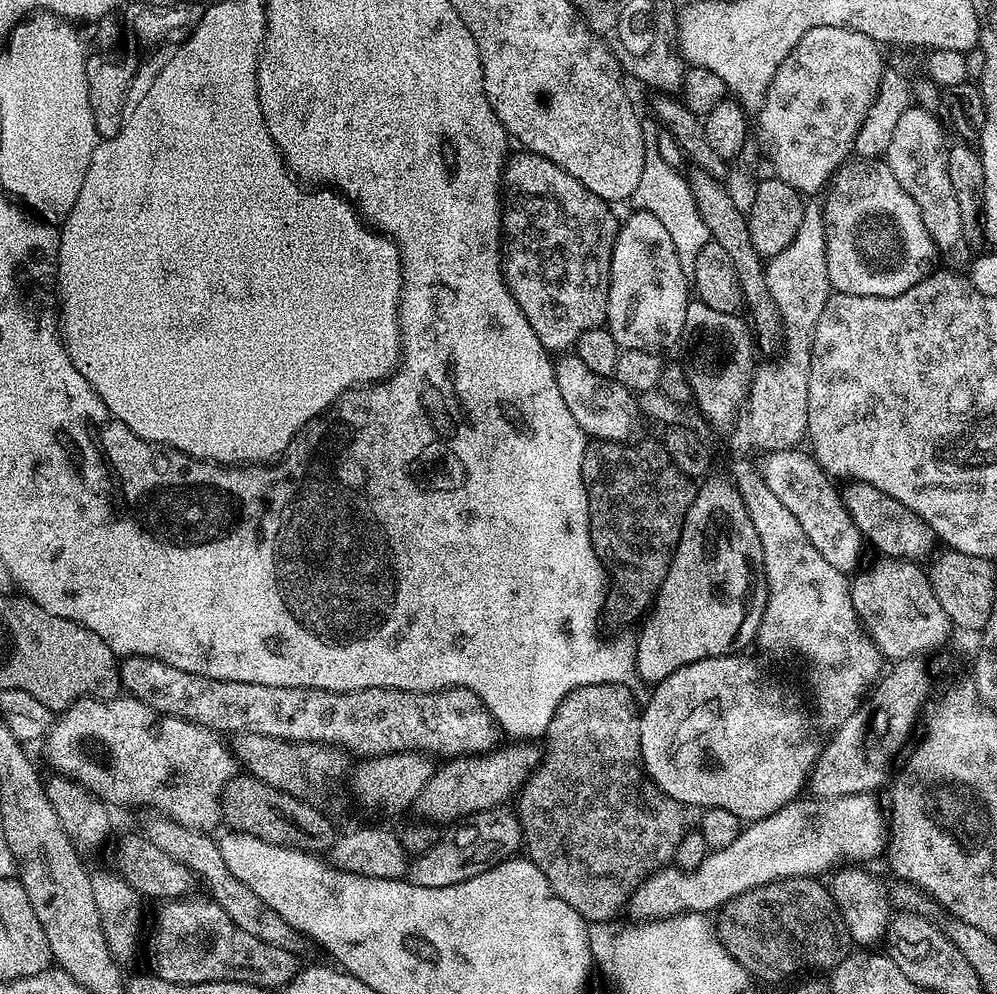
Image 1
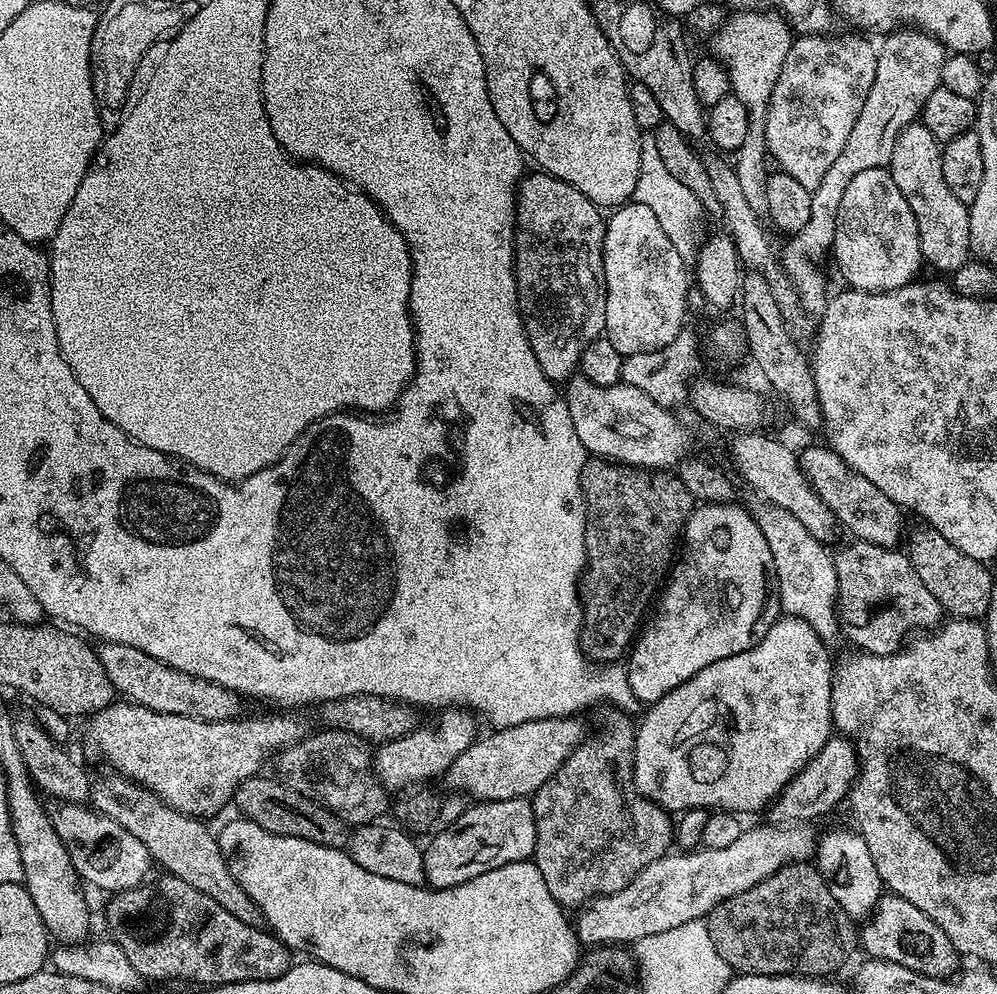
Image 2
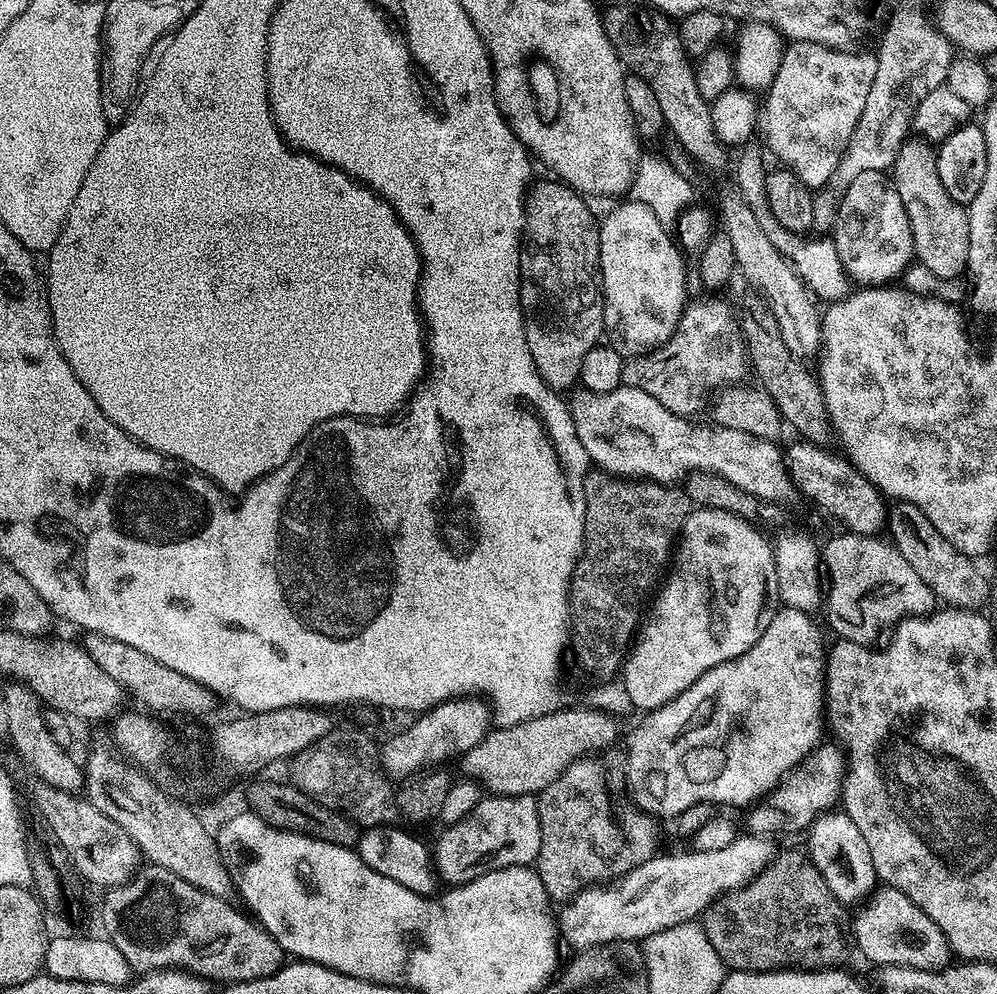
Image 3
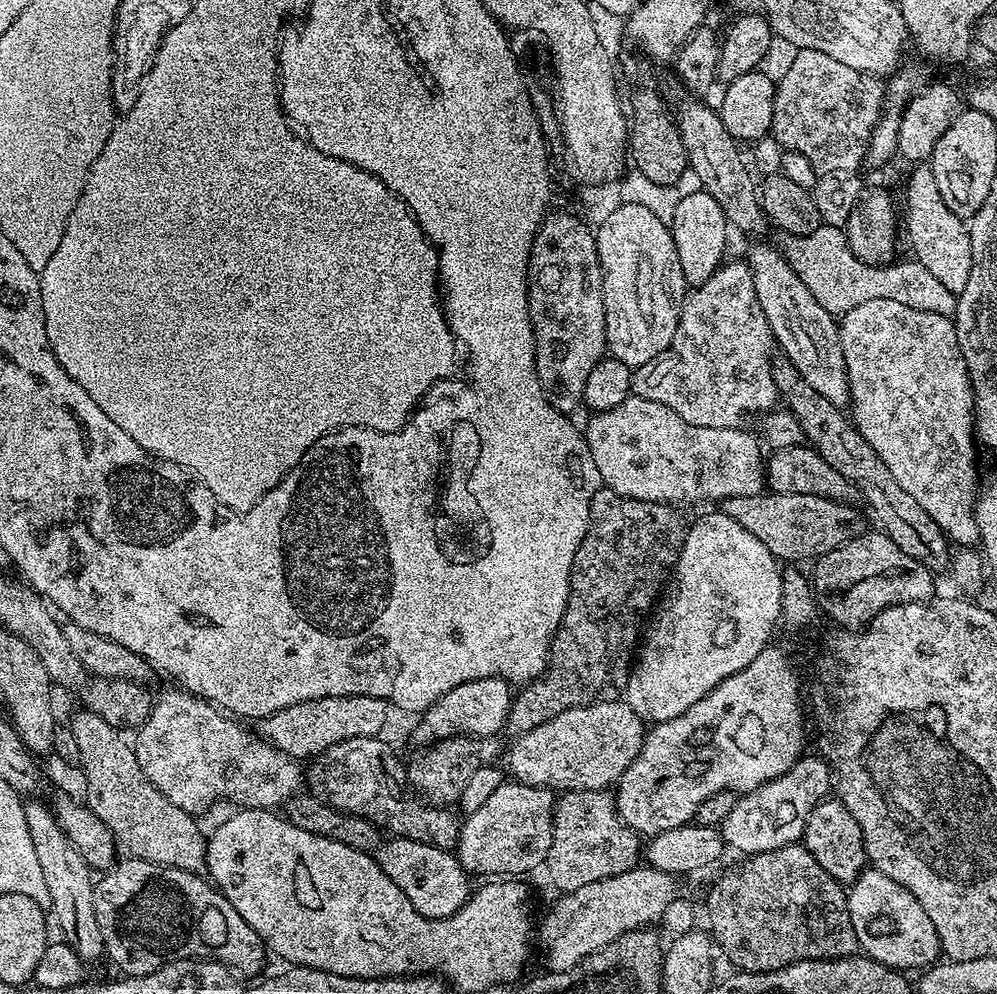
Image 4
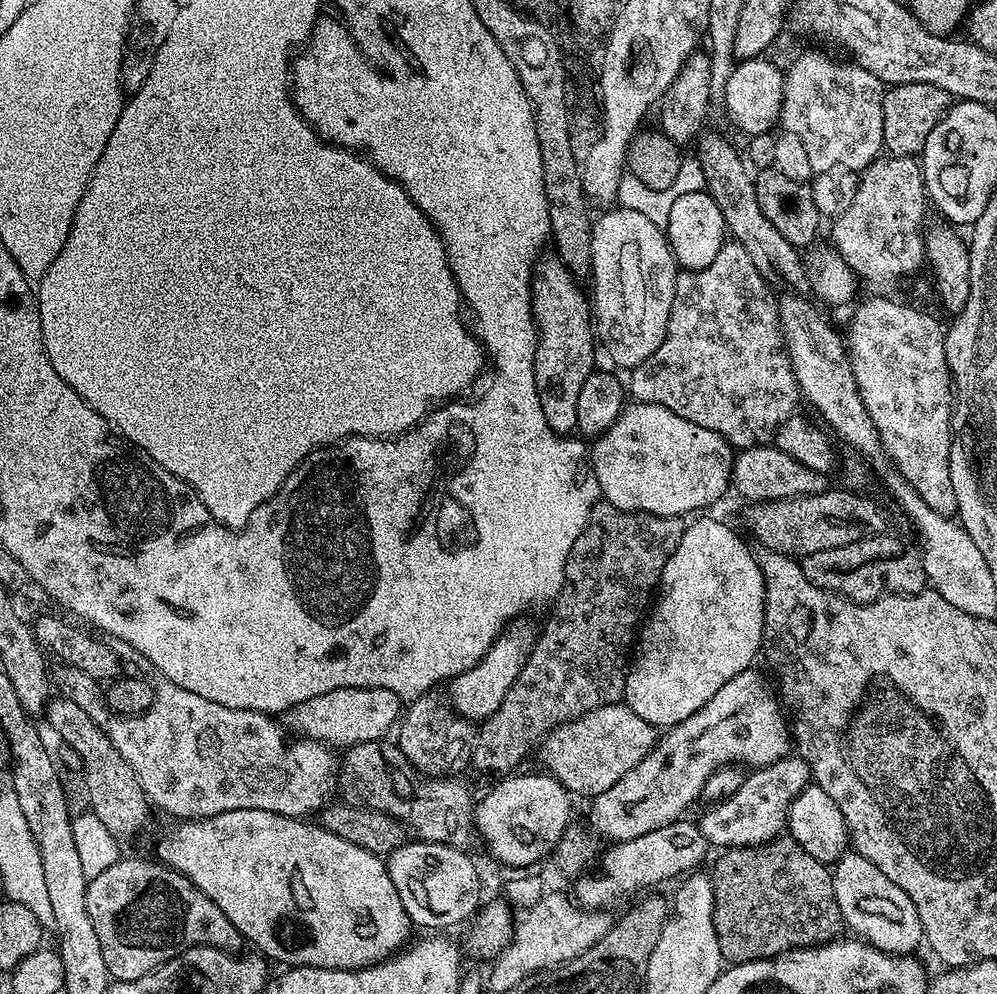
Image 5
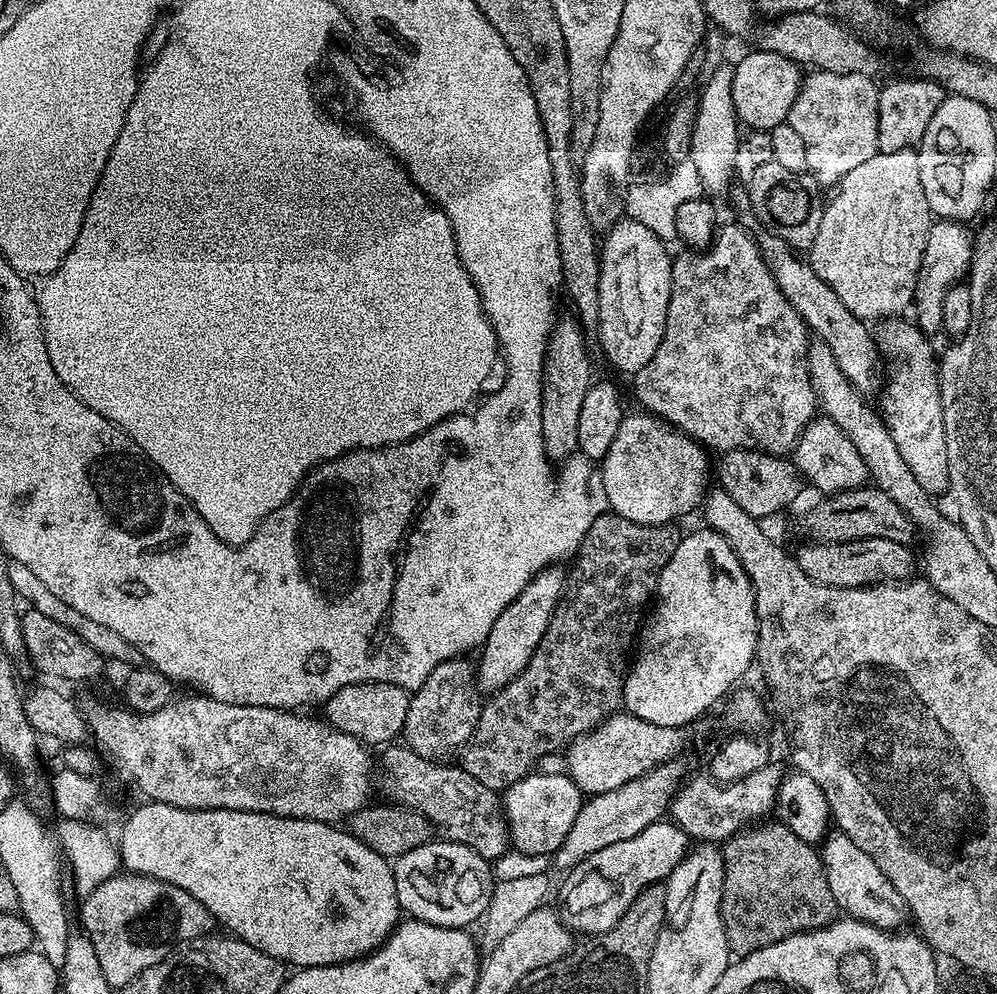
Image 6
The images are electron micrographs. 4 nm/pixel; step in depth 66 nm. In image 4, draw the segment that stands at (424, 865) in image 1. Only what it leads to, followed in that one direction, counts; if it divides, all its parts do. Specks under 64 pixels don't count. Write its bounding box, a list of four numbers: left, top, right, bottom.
[454,782,554,878]

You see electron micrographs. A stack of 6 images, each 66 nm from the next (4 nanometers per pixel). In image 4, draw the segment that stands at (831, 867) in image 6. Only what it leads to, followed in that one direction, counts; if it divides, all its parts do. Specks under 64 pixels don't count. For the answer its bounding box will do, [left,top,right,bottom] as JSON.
[846,867,941,970]

